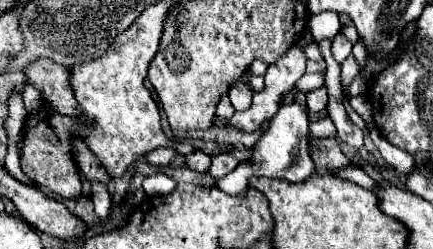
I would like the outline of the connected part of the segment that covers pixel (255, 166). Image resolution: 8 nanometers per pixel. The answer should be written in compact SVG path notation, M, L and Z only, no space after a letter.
M298 103L284 105L278 109L278 113L270 119L268 129L262 133L262 137L256 141L252 157L238 163L234 171L230 171L226 177L216 181L216 187L228 195L244 195L250 189L252 177L268 177L268 179L280 179L290 183L302 183L314 173L314 163L308 155L308 115L304 107Z

